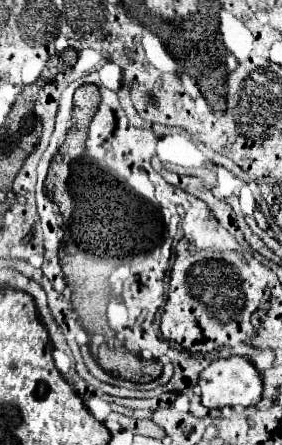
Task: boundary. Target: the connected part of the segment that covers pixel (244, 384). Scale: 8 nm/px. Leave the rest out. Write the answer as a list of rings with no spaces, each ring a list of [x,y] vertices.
[[[229,357],[217,359],[209,367],[205,367],[199,375],[199,389],[201,389],[201,403],[207,409],[221,409],[221,407],[251,407],[261,401],[261,377],[251,361],[245,357]]]

